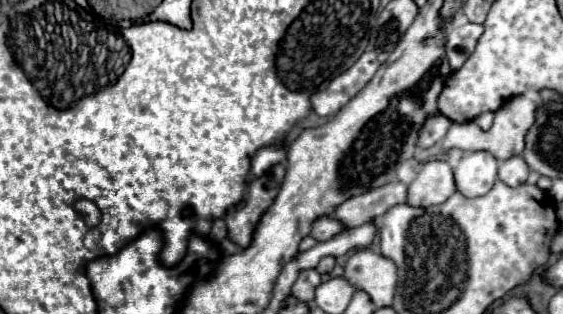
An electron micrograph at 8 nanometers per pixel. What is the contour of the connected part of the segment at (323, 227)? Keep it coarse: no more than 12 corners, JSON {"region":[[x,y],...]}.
{"region":[[333,216],[315,220],[311,236],[319,242],[347,230]]}

